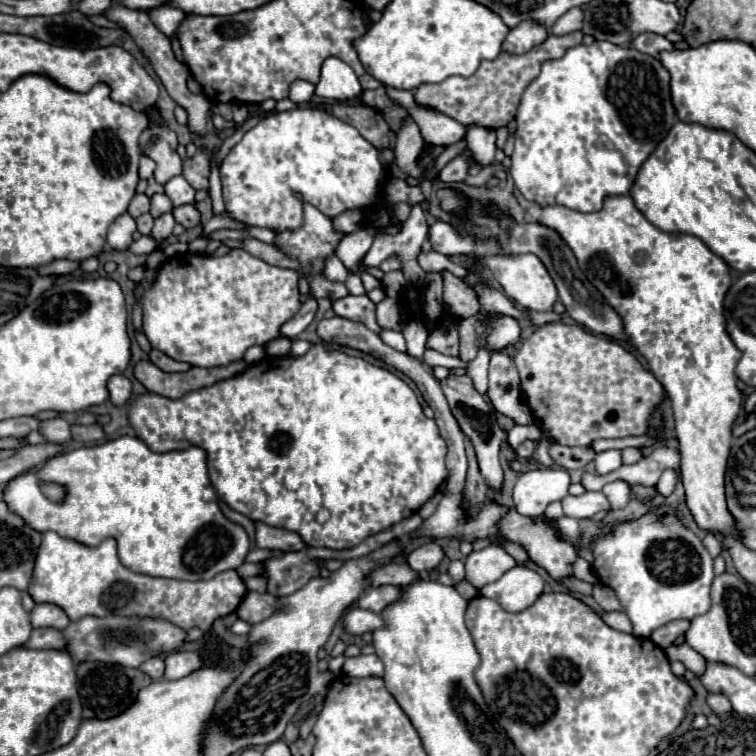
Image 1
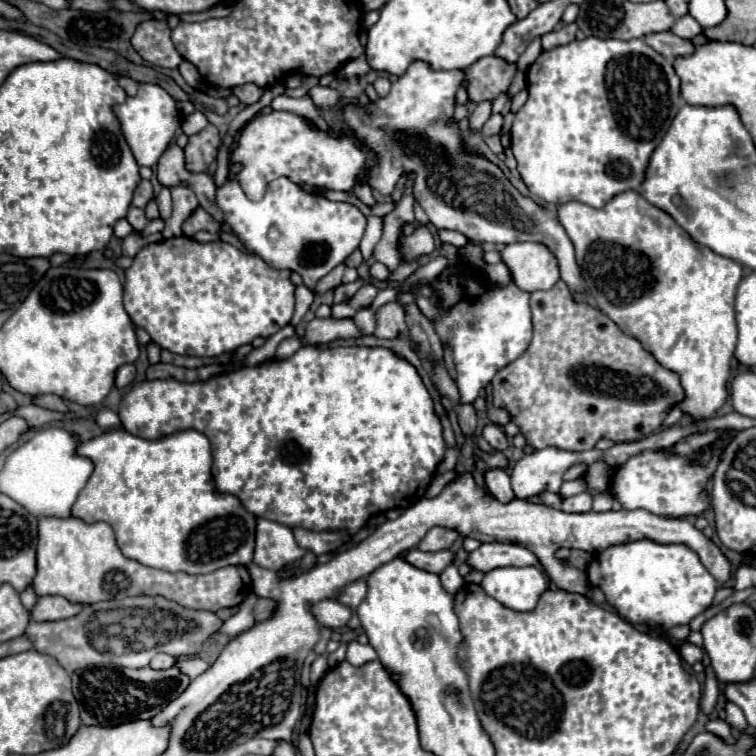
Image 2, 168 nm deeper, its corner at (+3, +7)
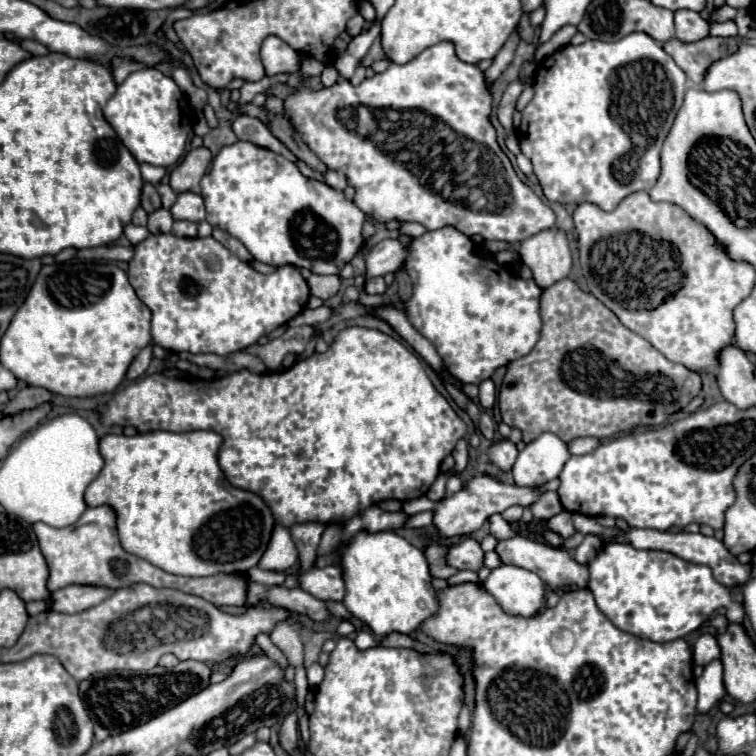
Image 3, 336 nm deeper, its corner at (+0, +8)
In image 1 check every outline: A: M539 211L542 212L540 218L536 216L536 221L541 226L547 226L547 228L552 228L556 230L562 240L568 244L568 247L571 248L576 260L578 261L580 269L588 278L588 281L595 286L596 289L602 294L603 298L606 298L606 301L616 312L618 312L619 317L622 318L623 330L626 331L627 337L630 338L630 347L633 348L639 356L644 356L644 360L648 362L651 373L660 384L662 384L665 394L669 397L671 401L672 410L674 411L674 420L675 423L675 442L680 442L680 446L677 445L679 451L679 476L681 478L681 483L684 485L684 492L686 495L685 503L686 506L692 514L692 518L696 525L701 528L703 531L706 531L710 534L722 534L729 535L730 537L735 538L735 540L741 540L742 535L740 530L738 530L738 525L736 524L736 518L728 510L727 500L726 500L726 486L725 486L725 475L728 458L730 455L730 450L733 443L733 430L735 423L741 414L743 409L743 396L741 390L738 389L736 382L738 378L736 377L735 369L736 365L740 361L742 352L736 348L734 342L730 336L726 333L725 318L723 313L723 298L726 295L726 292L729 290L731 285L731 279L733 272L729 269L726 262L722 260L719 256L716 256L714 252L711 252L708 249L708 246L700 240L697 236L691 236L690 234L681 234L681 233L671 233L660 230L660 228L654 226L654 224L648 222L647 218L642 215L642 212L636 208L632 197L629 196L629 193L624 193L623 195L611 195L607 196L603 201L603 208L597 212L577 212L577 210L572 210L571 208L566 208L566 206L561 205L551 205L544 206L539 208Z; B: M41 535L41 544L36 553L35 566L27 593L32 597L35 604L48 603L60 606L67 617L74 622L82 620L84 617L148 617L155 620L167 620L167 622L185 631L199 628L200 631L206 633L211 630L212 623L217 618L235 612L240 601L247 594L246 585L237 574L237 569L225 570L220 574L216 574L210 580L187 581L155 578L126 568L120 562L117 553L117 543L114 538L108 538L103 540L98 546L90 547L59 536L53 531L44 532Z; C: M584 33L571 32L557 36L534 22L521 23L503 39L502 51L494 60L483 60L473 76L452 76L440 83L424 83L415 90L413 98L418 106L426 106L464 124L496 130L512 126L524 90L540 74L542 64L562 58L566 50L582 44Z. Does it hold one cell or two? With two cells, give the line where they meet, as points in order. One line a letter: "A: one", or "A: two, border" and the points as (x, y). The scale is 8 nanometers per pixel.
A: one
B: one
C: two, border (549, 33), (544, 39), (524, 53), (502, 51)

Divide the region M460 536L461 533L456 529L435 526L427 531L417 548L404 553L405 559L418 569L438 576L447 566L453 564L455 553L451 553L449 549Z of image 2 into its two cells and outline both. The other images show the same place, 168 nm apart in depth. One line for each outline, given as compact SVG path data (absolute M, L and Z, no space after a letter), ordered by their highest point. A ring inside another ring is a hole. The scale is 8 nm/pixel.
M435 526L427 531L427 534L423 537L423 539L421 539L417 548L419 548L420 551L425 552L450 549L451 545L453 545L456 539L460 536L461 533L459 533L456 529Z
M414 548L405 552L404 556L411 565L418 567L418 569L429 571L429 573L435 573L437 576L440 575L447 566L453 564L453 559L455 559L455 553L451 553L449 549L425 552L420 551L419 548Z

